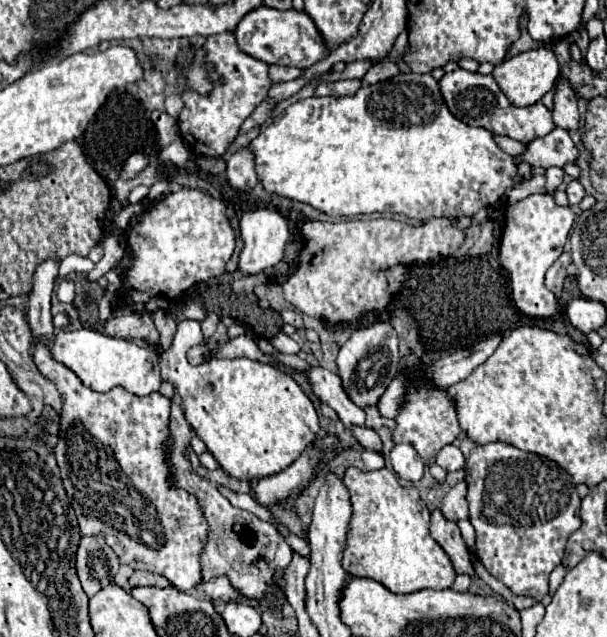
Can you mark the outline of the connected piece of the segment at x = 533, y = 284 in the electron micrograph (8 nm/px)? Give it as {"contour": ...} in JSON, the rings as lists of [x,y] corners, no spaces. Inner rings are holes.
{"contour":[[[530,195],[522,201],[506,201],[502,227],[502,267],[510,273],[512,299],[530,317],[550,317],[556,313],[558,299],[544,287],[548,267],[562,255],[574,223],[570,207],[560,207],[552,195]]]}

